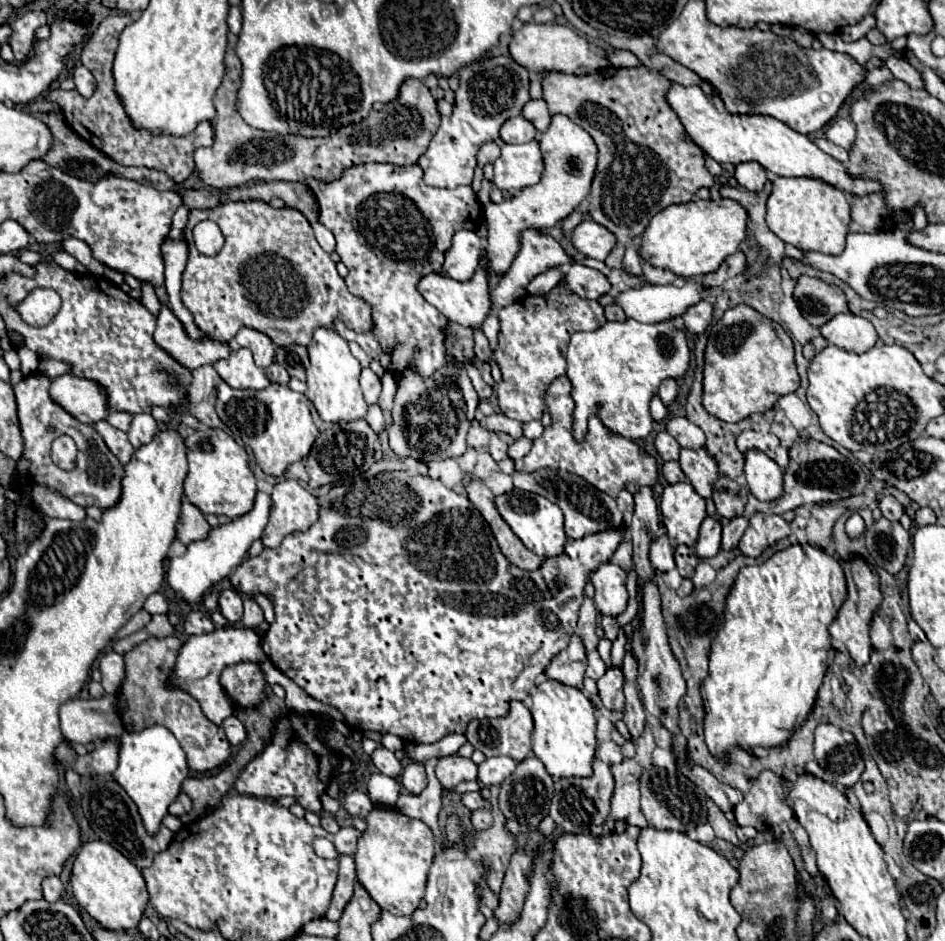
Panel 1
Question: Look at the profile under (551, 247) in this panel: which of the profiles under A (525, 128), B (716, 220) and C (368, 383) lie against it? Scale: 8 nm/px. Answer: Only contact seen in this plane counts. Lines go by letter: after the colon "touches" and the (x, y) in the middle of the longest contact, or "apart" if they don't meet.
A: apart
B: apart
C: apart

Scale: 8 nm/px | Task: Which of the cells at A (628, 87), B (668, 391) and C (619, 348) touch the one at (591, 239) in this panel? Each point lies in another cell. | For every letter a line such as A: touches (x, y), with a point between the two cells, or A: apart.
A: touches (609, 230)
B: apart
C: apart

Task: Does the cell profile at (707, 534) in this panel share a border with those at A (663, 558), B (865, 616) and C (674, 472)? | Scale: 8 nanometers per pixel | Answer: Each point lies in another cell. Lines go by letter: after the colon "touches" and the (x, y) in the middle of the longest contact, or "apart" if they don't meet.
A: apart
B: apart
C: apart

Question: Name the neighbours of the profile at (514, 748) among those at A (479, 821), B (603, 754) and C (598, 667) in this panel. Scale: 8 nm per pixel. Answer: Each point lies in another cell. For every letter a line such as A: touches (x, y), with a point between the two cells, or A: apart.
A: apart
B: apart
C: apart

